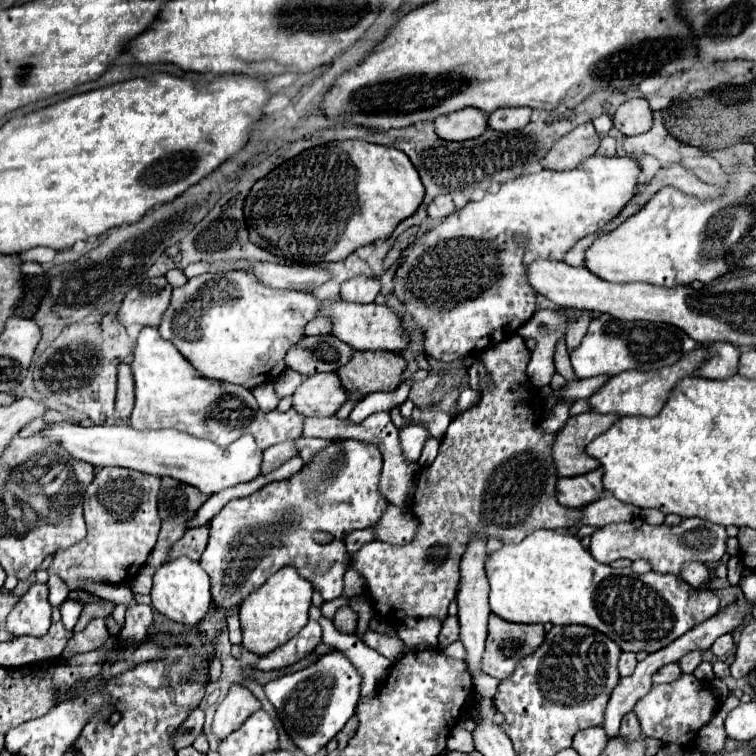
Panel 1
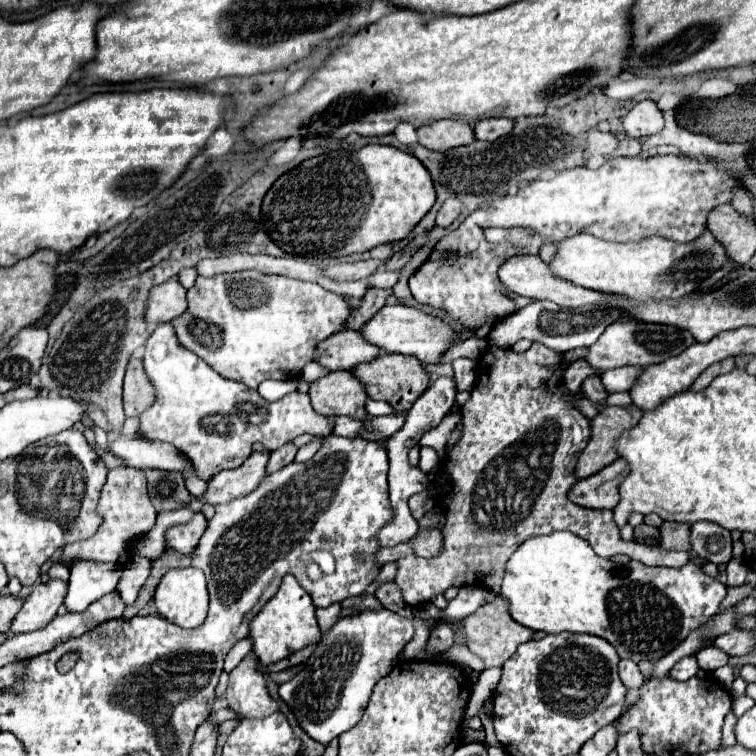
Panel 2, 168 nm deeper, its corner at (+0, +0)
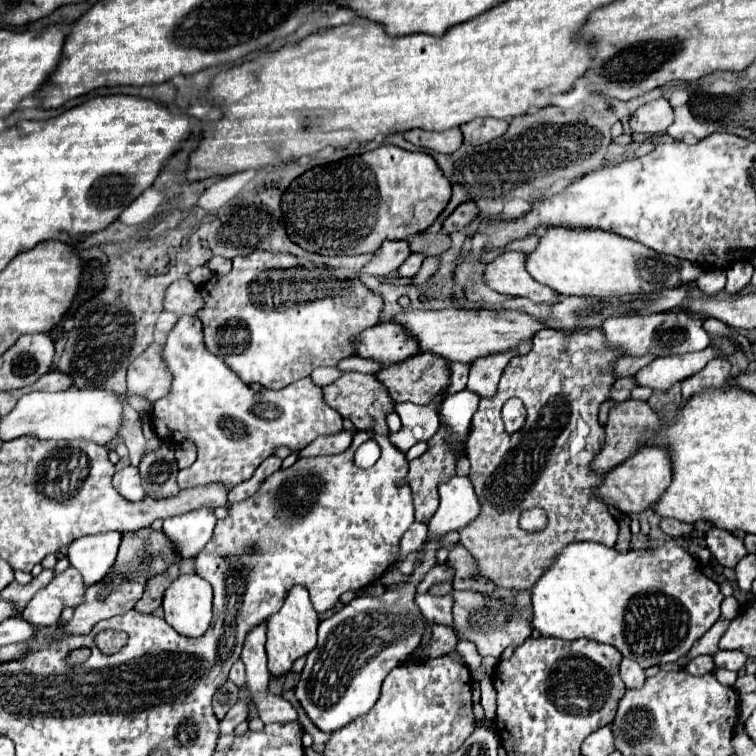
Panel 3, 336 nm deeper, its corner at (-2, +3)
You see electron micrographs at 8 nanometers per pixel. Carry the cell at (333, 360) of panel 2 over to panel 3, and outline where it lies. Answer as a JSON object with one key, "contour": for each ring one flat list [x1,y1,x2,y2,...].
{"contour":[[394,321,378,323,366,329,362,335,358,335,354,349,360,357,374,359,384,365,400,363,422,353,422,349,418,349,418,341,414,341,414,337,410,337,402,325,394,325]]}

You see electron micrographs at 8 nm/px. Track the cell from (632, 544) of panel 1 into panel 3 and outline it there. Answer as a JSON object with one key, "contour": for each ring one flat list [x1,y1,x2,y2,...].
{"contour":[[718,527,706,533,706,545,710,553,716,557,716,561,724,567,736,567,738,561,748,553,740,539,736,539,732,533,722,531]]}

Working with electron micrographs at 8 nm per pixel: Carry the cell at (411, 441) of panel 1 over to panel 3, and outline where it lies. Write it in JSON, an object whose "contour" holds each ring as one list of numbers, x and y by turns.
{"contour":[[468,389,458,391,458,393,444,399,444,403,440,407,440,415,442,415,442,421,454,433,454,437,452,437,454,447,458,447,460,441,468,435,470,421,478,409,478,403,480,403,480,395,476,395]]}

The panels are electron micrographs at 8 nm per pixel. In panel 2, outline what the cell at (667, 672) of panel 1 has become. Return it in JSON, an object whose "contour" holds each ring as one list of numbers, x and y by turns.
{"contour":[[686,656,686,658,682,658,680,662,674,664,674,668,670,670,670,676,674,680,690,680,692,676,696,676,696,672,698,672,696,658,694,656]]}

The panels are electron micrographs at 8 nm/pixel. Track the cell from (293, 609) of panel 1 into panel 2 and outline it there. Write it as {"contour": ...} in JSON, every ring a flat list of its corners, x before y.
{"contour":[[292,574,284,576,276,596,272,596,272,600,268,600,268,604,264,604,264,608,252,618,252,624,250,624,252,650,256,652,258,660,268,666,272,662,278,662,278,660,290,656,292,652,316,642,320,638,320,630,318,630,314,612,316,612,316,606,312,604,312,598,308,596,308,592,296,582,296,578]]}

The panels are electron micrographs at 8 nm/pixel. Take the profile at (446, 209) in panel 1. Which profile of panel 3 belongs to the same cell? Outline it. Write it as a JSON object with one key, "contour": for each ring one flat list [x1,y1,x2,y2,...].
{"contour":[[472,201,462,203,462,205,444,221,444,229,446,229,448,233,462,231,462,229,466,229,466,227,476,219,478,213,480,213,480,209,478,209,478,205,474,205]]}

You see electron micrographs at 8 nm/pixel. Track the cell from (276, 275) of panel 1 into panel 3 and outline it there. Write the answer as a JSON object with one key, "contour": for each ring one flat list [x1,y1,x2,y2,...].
{"contour":[[386,241,380,251,374,253,374,259,360,271,368,275,382,275,388,277,398,271,398,267,410,257,410,245,408,241]]}

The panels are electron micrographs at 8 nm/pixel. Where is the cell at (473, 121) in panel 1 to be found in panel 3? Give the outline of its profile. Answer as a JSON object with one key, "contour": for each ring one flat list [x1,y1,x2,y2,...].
{"contour":[[458,127,434,133,434,131,422,131,422,129,412,129,404,133,404,139,410,141,412,145,432,149,438,153,454,153,462,145,462,133]]}

